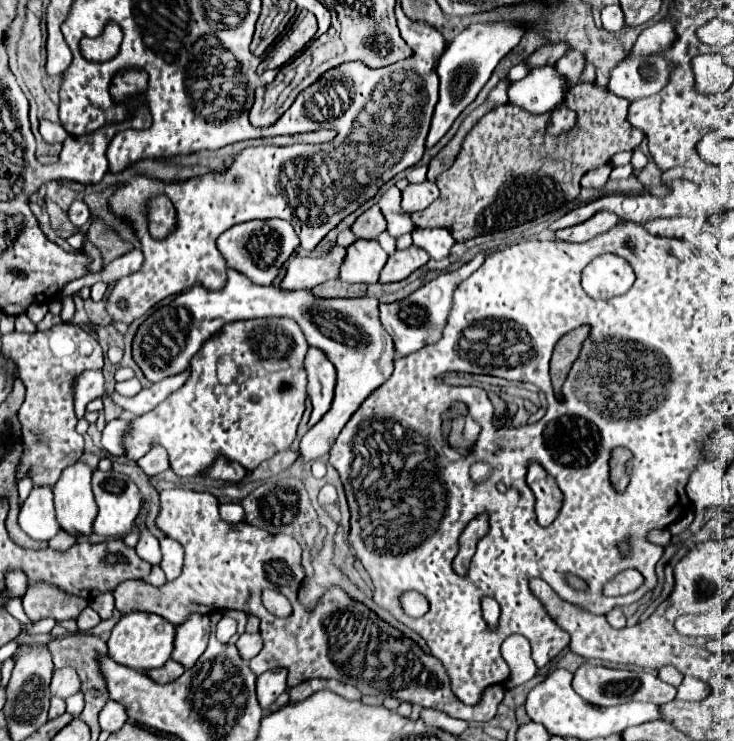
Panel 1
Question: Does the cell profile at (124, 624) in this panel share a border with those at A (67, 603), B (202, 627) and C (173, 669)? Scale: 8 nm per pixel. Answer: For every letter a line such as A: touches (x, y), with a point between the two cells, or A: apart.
A: apart
B: touches (173, 641)
C: touches (159, 667)

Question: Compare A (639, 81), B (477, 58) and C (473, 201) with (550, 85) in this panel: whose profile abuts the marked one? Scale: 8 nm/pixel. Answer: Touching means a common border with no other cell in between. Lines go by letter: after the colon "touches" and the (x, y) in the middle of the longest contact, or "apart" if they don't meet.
A: apart
B: apart
C: touches (526, 110)

